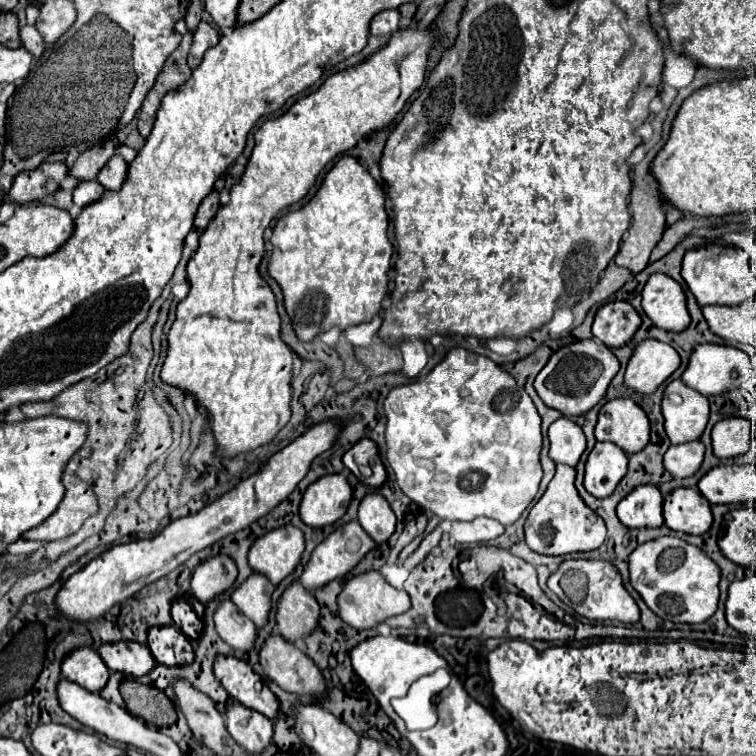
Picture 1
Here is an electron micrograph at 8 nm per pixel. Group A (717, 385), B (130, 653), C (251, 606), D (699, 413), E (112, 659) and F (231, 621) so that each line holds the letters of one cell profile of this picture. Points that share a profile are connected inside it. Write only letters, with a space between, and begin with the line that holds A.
A
B E
C
D
F

